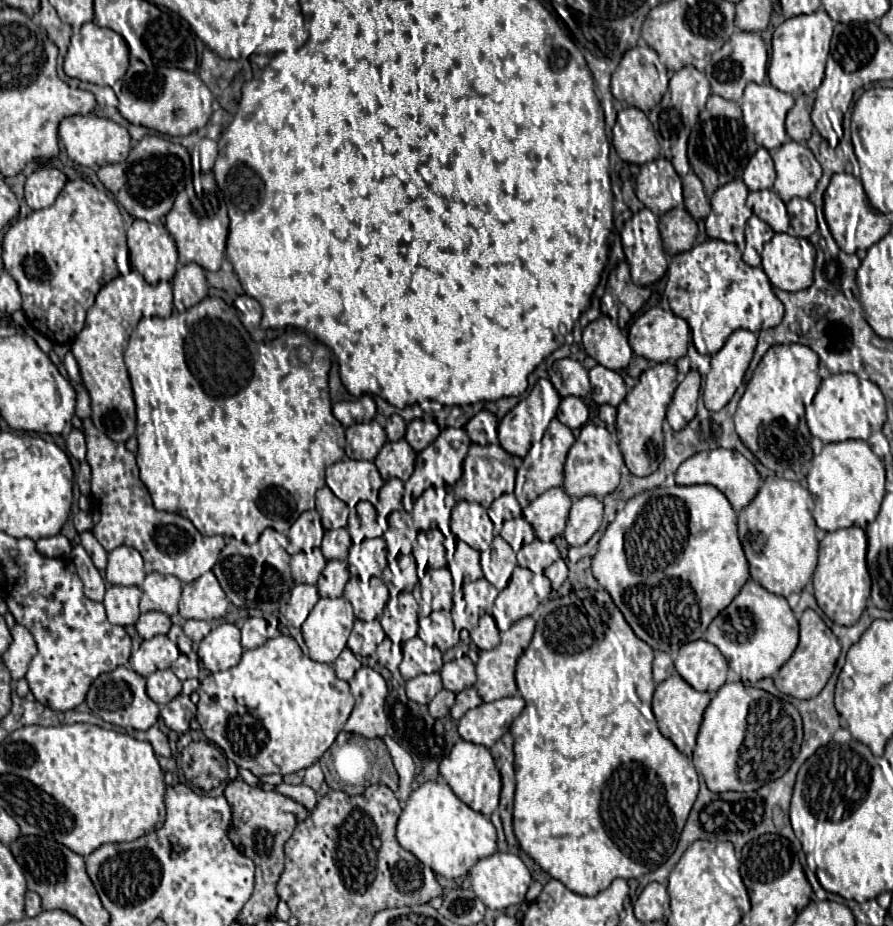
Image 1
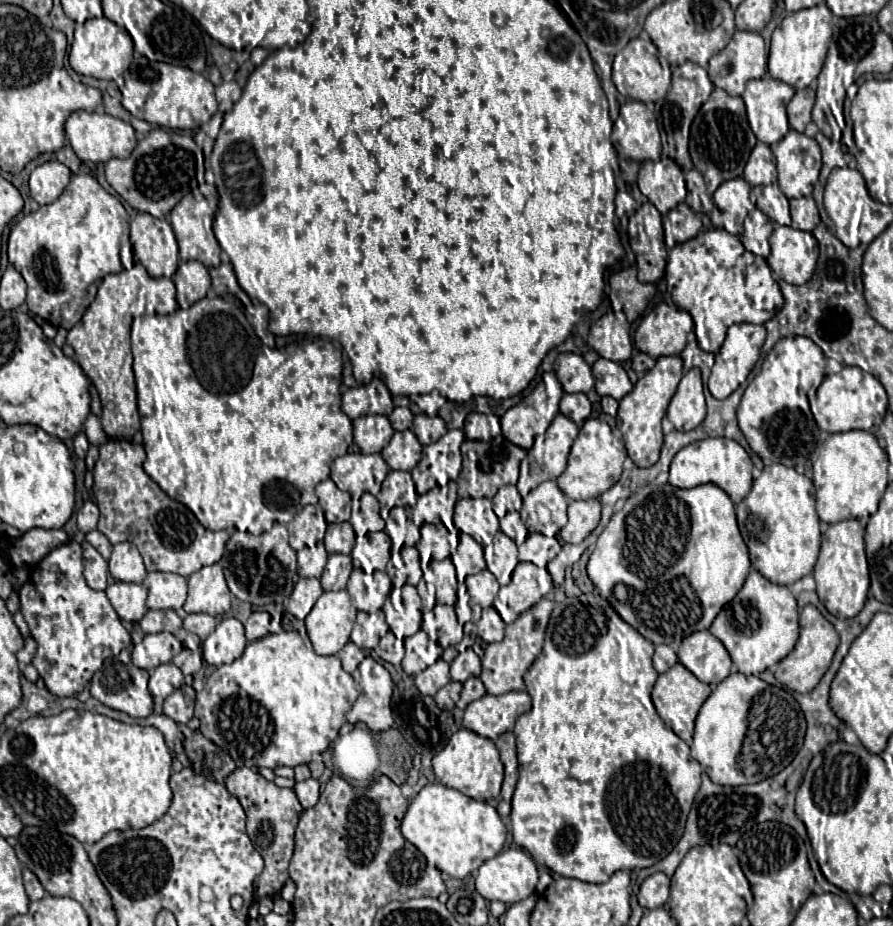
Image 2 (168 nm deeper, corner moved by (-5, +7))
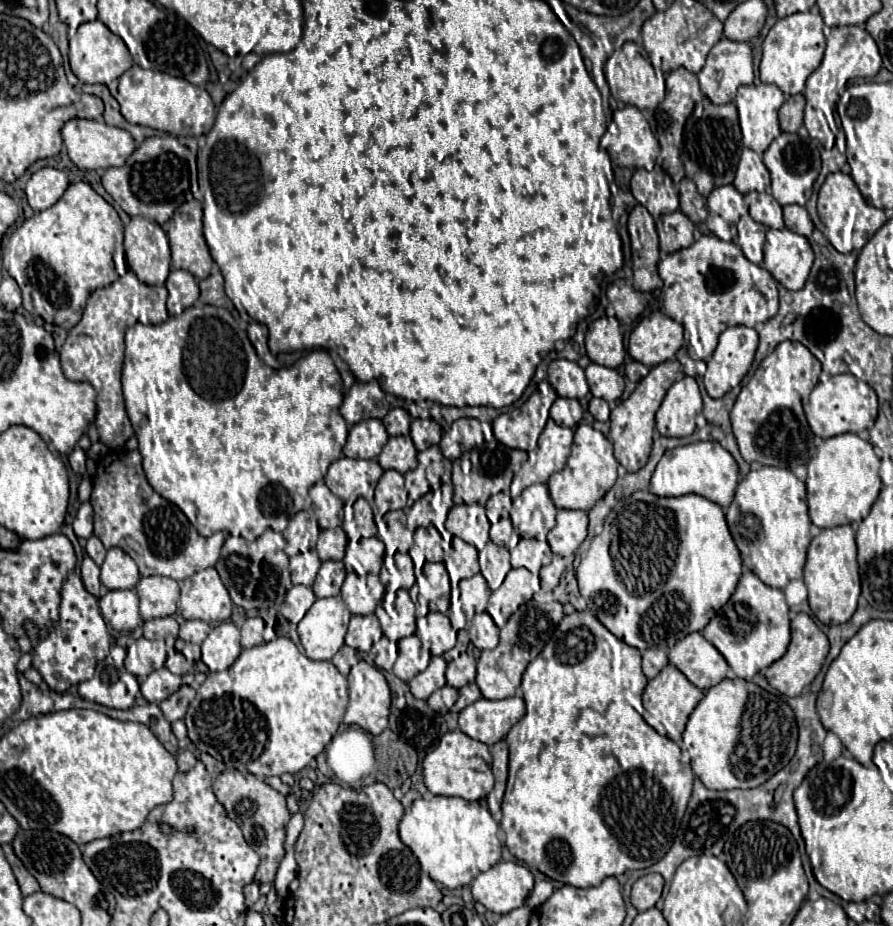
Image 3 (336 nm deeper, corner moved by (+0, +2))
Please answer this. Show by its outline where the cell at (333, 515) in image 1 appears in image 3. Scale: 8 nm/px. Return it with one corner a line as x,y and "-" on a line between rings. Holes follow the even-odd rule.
317,482
309,490
313,510
319,520
319,528
337,528
343,522
343,502
323,484

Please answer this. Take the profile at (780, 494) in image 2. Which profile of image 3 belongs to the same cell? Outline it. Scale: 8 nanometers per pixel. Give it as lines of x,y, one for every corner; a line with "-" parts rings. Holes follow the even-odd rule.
775,466
751,470
739,482
725,516
743,564
767,586
785,588
791,580
803,578
805,556
811,542
811,520
807,514
805,484
791,470

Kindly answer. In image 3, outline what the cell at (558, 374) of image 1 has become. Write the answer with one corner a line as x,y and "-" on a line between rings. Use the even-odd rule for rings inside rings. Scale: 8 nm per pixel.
553,360
547,370
547,380
555,388
555,392
563,398
583,398
589,392
589,384
585,380
585,372
577,362
569,360

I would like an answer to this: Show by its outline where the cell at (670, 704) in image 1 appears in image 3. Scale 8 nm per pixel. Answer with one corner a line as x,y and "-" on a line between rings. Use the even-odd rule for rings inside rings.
667,664
653,680
649,680
645,692
643,692
643,706
645,706
645,720
657,728
661,734
665,734
667,738
671,738
673,742
681,744
681,734
685,730
687,718
693,712
693,708
699,704
699,700
703,698
703,692
693,686
673,664

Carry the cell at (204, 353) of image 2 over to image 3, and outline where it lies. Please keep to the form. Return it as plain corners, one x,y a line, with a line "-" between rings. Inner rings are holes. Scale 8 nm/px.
209,304
191,306
181,316
169,318
163,324
143,326
137,322
135,326
127,330
125,346
127,348
125,348
125,366
123,366
123,396
125,396
125,406
133,424
135,437
139,440
139,452
143,456
143,470
153,490
165,500
177,504
201,536
213,536
219,530
227,530
231,536
243,536
245,540
255,540
267,528
283,532
289,520
297,512
311,508
311,502
307,496
309,488
315,482
323,480
331,462
341,458
341,452
347,440
347,424
339,414
339,406
343,402
343,382
331,356
325,350
309,352
307,356
297,360
291,368
273,370
259,360
253,344
247,338
247,332
237,326
229,310
209,306

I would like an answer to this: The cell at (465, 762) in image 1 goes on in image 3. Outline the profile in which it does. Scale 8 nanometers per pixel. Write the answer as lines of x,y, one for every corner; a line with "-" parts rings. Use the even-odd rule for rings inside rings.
453,730
443,734
437,748
429,752
423,760
423,778
425,786
431,794
439,796
459,796
465,800
481,800
493,788
493,772
491,772
491,754
483,742
461,734
461,730

